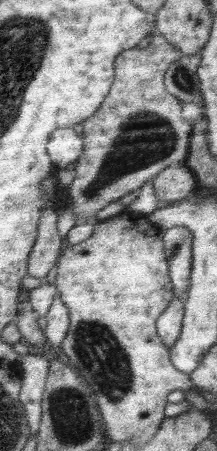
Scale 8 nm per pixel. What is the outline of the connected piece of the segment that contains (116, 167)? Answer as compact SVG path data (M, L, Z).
M156 34L150 38L145 48L140 49L135 46L123 50L117 57L115 80L110 93L94 116L81 122L83 151L73 165L76 176L71 185L65 188L65 204L74 210L78 222L96 216L99 210L130 194L131 191L138 191L146 182L153 180L156 174L162 173L164 168L172 164L183 165L188 156L186 152L188 152L188 140L191 140L192 126L180 116L181 100L166 91L165 83L162 81L167 66L180 55L181 52L174 45L171 45L162 35Z

